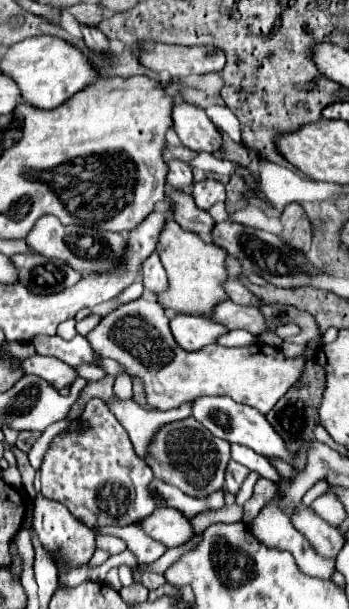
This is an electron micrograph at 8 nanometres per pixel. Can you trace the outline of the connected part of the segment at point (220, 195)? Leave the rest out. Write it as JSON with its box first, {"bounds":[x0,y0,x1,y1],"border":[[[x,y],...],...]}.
{"bounds":[192,180,226,210],"border":[[[202,180],[198,184],[192,186],[192,196],[196,200],[196,206],[202,210],[208,210],[214,202],[224,202],[226,200],[226,192],[224,192],[224,184],[216,182],[216,180]]]}

